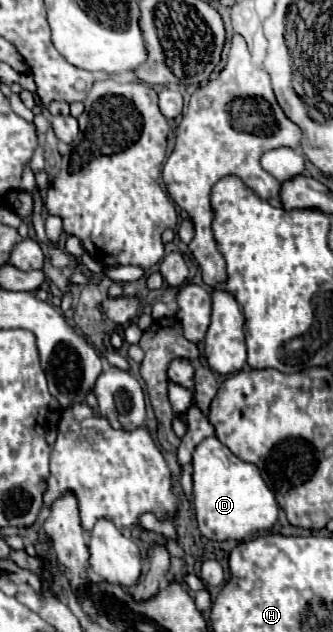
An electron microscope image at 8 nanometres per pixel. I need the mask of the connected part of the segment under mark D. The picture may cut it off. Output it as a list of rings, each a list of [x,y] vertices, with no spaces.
[[[207,437],[193,453],[193,495],[199,529],[213,541],[243,541],[251,535],[269,531],[279,517],[275,495],[261,479],[259,469],[235,457],[217,437]]]

